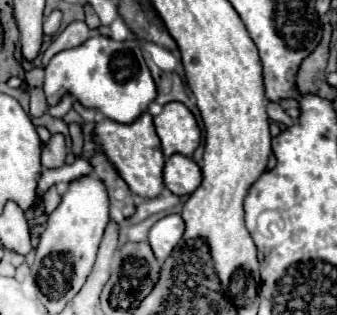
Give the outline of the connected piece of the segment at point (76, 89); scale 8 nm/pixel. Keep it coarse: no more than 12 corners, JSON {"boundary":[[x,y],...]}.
{"boundary":[[93,34],[45,68],[49,106],[71,94],[121,124],[157,96],[139,42]]}

